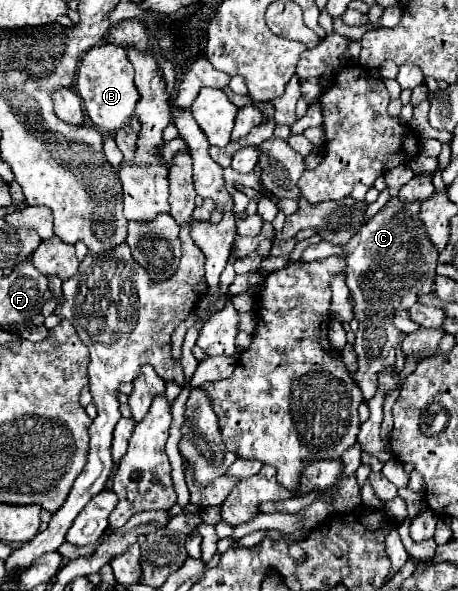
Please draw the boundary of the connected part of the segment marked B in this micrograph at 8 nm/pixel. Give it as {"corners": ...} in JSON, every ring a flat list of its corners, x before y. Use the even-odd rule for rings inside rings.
{"corners":[[106,43,100,47,92,47,78,67,76,77,76,89,78,95,84,101,84,109,92,123,102,131,118,131,130,123,130,117,134,115,134,107,138,103,138,91,134,85,134,69,128,61,126,49]]}

